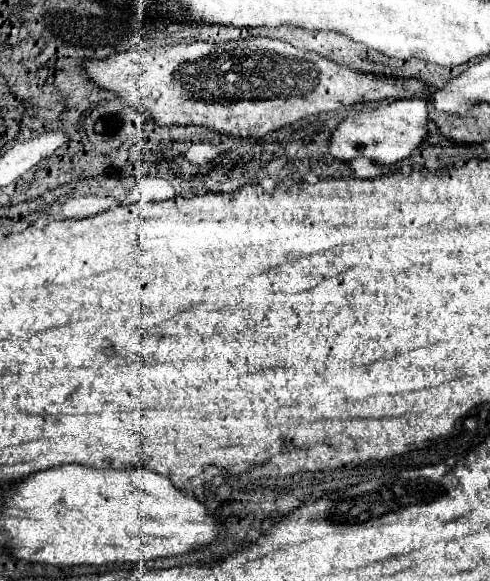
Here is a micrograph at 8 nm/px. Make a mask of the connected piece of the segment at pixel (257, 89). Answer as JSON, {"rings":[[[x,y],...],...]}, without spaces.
{"rings":[[[246,37],[242,41],[230,43],[194,43],[194,45],[174,45],[160,49],[140,49],[134,47],[126,53],[118,53],[104,61],[88,61],[88,75],[94,83],[104,89],[114,91],[124,103],[148,109],[158,125],[204,125],[224,135],[232,137],[264,137],[270,131],[280,129],[286,123],[294,123],[306,115],[316,115],[322,111],[336,111],[346,105],[382,99],[414,99],[430,97],[430,85],[420,79],[398,79],[386,75],[364,73],[348,69],[330,61],[324,55],[296,49],[294,45],[268,39],[268,37]]]}

